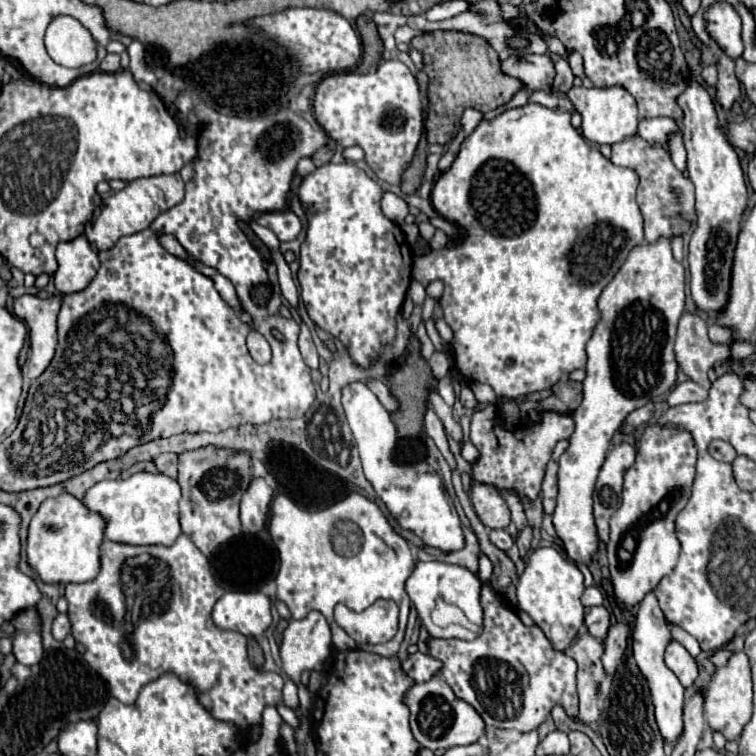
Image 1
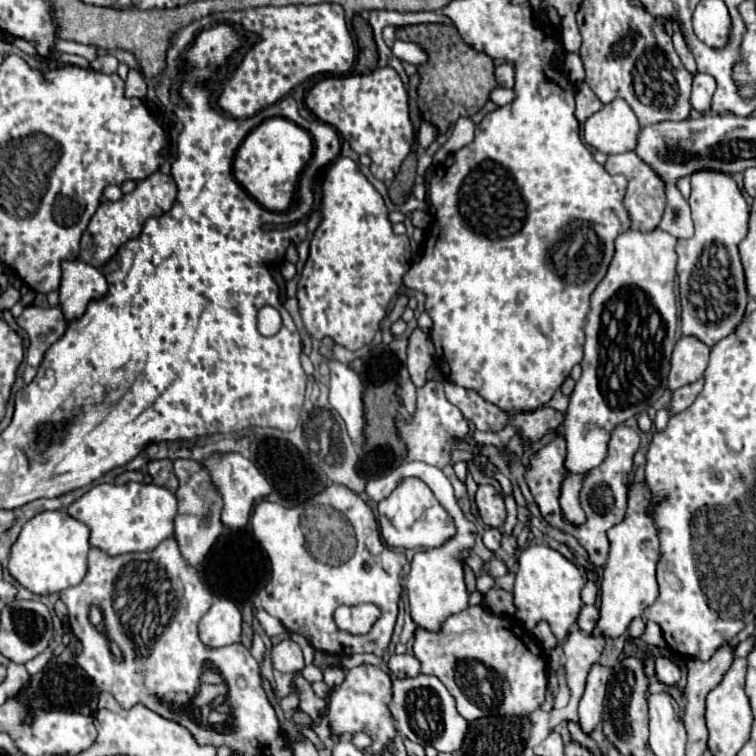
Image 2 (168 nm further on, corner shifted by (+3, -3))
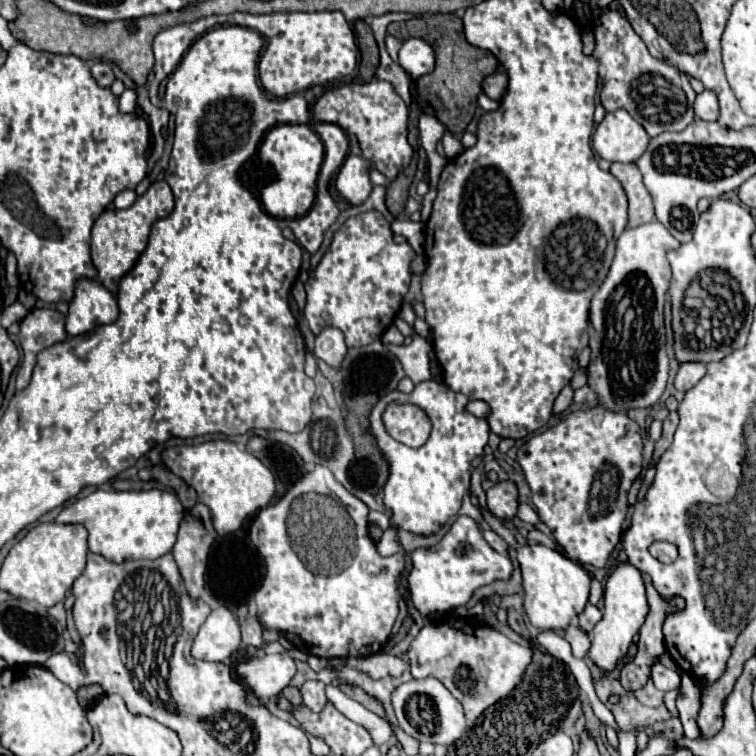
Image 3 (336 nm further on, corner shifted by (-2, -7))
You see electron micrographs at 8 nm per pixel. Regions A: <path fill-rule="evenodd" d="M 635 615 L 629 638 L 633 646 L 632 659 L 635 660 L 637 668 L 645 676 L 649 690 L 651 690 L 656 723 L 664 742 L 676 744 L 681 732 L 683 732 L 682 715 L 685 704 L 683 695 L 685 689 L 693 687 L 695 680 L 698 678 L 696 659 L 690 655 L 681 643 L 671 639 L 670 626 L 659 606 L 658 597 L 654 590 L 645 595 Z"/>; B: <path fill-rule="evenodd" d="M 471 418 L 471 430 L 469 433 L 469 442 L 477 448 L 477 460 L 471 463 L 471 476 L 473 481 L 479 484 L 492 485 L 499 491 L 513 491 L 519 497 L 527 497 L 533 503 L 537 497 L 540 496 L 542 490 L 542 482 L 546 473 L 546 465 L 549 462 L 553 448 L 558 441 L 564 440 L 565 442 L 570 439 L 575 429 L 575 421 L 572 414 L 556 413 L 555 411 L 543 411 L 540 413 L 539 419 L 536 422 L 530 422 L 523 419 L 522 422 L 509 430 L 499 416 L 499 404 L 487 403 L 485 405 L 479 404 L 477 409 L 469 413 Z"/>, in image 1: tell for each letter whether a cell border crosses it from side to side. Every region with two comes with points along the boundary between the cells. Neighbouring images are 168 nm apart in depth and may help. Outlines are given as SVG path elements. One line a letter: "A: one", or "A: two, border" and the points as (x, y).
A: two, border (671, 639), (666, 644), (663, 659), (666, 666), (675, 675), (684, 689)
B: one

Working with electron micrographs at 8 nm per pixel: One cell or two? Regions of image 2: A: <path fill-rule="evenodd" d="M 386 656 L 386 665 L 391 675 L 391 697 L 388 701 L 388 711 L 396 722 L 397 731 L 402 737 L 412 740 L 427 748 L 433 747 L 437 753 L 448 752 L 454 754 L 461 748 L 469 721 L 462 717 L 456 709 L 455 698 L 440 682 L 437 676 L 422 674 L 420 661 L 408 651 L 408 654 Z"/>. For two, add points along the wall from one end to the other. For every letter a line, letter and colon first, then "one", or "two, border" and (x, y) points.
A: two, border (420, 673), (407, 677), (394, 676), (392, 678)

